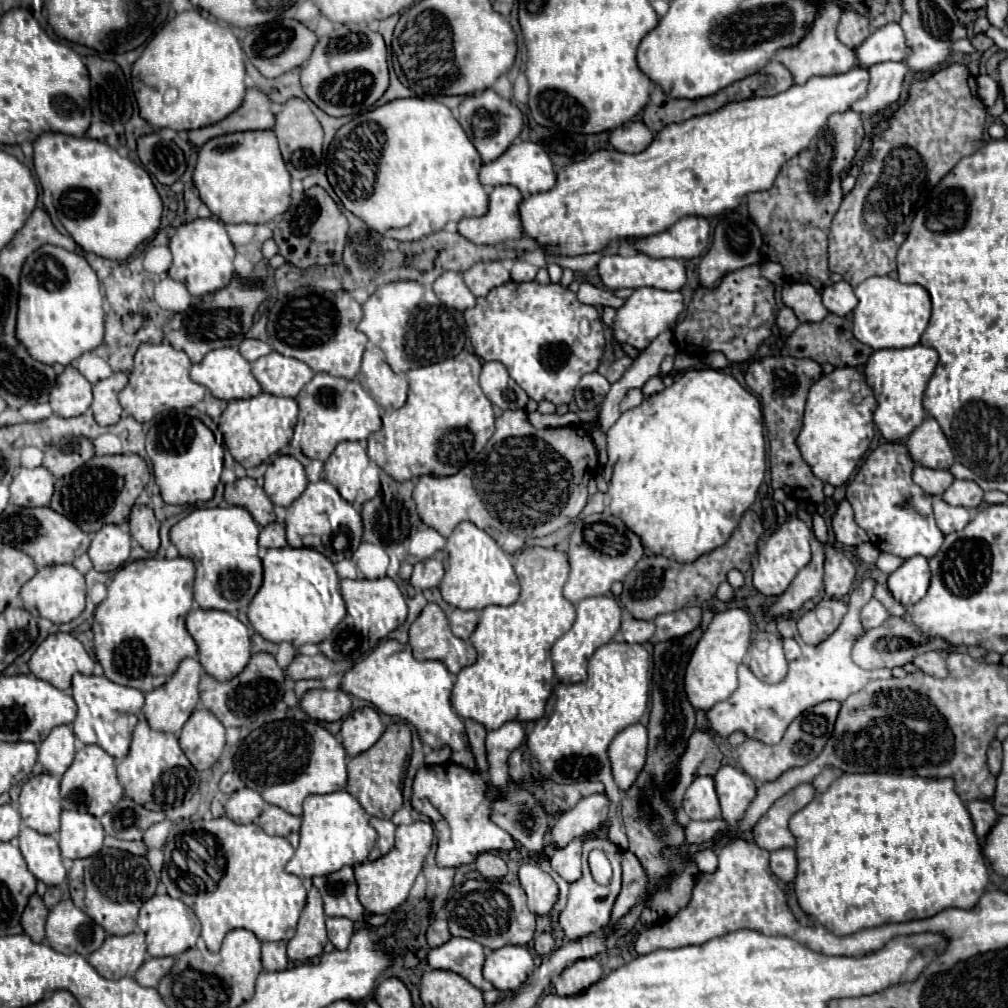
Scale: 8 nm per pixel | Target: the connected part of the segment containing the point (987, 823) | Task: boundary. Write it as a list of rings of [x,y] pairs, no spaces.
[[[972,800],[966,804],[970,816],[972,816],[972,822],[974,822],[974,830],[976,830],[976,836],[980,838],[980,842],[986,838],[986,834],[990,832],[990,828],[994,826],[994,822],[998,820],[998,814],[994,812],[992,808],[992,802],[990,800]]]

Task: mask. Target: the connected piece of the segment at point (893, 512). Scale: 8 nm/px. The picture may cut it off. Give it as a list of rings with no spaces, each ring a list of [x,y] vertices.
[[[882,444],[846,488],[846,500],[852,504],[856,524],[866,530],[870,542],[882,552],[894,552],[900,558],[938,554],[944,534],[938,530],[932,514],[932,498],[912,482],[912,458],[904,444]]]

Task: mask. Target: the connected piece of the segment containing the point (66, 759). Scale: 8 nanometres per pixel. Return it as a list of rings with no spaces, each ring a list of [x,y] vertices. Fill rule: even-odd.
[[[56,726],[38,748],[38,760],[52,776],[62,776],[74,760],[76,736],[70,726]]]

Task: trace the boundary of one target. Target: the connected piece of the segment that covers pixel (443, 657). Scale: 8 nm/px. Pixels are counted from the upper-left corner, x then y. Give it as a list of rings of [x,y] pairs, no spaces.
[[[434,602],[412,622],[408,634],[416,660],[440,660],[452,674],[474,662],[472,646],[450,632],[446,614]]]

